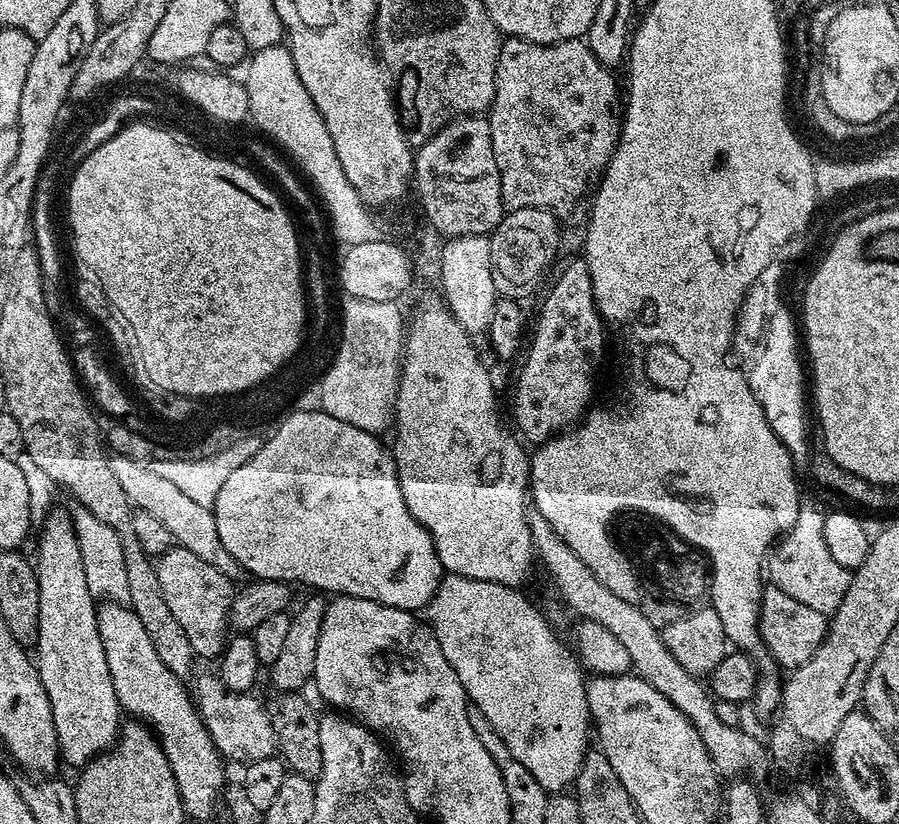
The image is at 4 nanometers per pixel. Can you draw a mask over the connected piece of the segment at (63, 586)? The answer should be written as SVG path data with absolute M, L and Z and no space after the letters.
M49 511L44 517L40 532L40 549L34 555L36 581L38 582L38 634L34 645L36 668L40 671L42 686L50 698L54 714L54 726L63 763L73 764L76 770L89 764L100 753L108 751L116 742L122 727L122 709L114 694L114 682L110 678L110 666L106 666L106 650L102 650L102 638L96 621L97 601L86 586L86 570L82 566L82 550L79 549L77 525L64 512Z

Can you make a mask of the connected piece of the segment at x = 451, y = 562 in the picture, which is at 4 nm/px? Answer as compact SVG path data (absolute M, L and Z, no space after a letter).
M439 295L426 297L417 306L412 320L410 316L407 321L406 335L403 337L402 367L399 369L399 388L394 409L396 473L398 474L398 482L402 486L402 498L406 498L406 506L410 510L410 514L414 514L416 521L430 534L445 573L465 576L466 578L478 578L482 581L498 582L502 586L510 586L511 588L520 588L523 585L523 580L531 574L532 564L534 565L534 549L530 538L530 526L528 525L530 456L527 451L524 453L525 445L511 431L508 433L500 425L500 412L496 409L496 388L492 385L492 376L488 373L487 366L480 364L480 356L472 344L475 344L473 337L468 336L466 330L462 330L462 326L456 321L454 314Z

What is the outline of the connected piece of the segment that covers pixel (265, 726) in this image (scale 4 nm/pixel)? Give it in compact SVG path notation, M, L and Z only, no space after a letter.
M204 672L196 680L194 699L202 722L216 743L216 749L229 761L244 760L251 762L258 758L270 758L277 755L278 745L272 725L271 711L258 697L248 692L235 692L227 688L219 675Z

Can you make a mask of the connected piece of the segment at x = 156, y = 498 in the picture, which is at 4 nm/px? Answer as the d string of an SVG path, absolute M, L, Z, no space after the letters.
M113 455L110 459L110 470L114 470L114 478L118 478L118 483L133 509L158 518L158 522L162 522L162 526L170 530L173 541L179 547L190 550L190 554L198 554L198 558L202 558L206 566L214 566L214 570L218 570L233 582L243 581L246 576L244 569L240 567L234 554L226 550L222 538L218 536L215 511L202 506L199 502L193 502L187 494L182 494L182 490L177 490L166 478L154 474L154 470L147 463L143 464L140 460L132 459L131 455Z

